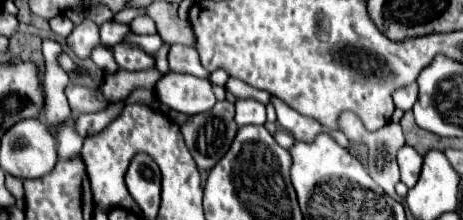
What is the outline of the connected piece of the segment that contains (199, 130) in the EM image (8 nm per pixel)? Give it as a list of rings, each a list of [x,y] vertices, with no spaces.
[[[217,102],[213,110],[195,114],[181,132],[185,136],[185,144],[197,164],[199,170],[211,170],[229,150],[237,124],[233,120],[235,106],[231,102]]]

